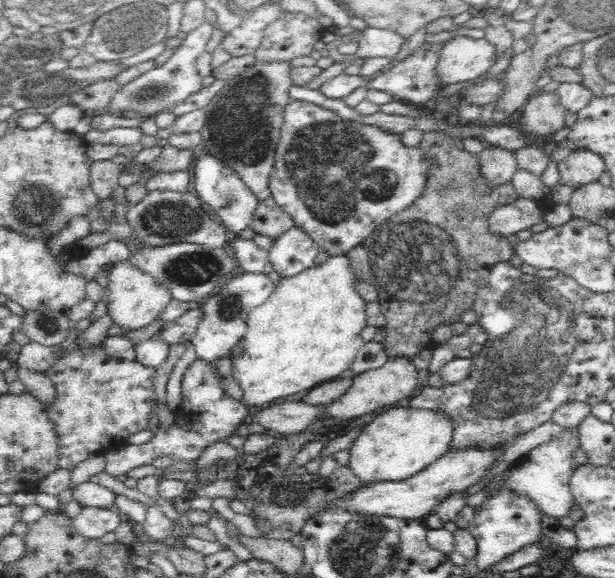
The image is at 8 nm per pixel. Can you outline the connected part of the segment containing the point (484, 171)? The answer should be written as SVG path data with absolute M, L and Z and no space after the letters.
M486 144L485 149L477 156L480 161L479 171L489 186L498 187L509 183L518 170L513 151Z

